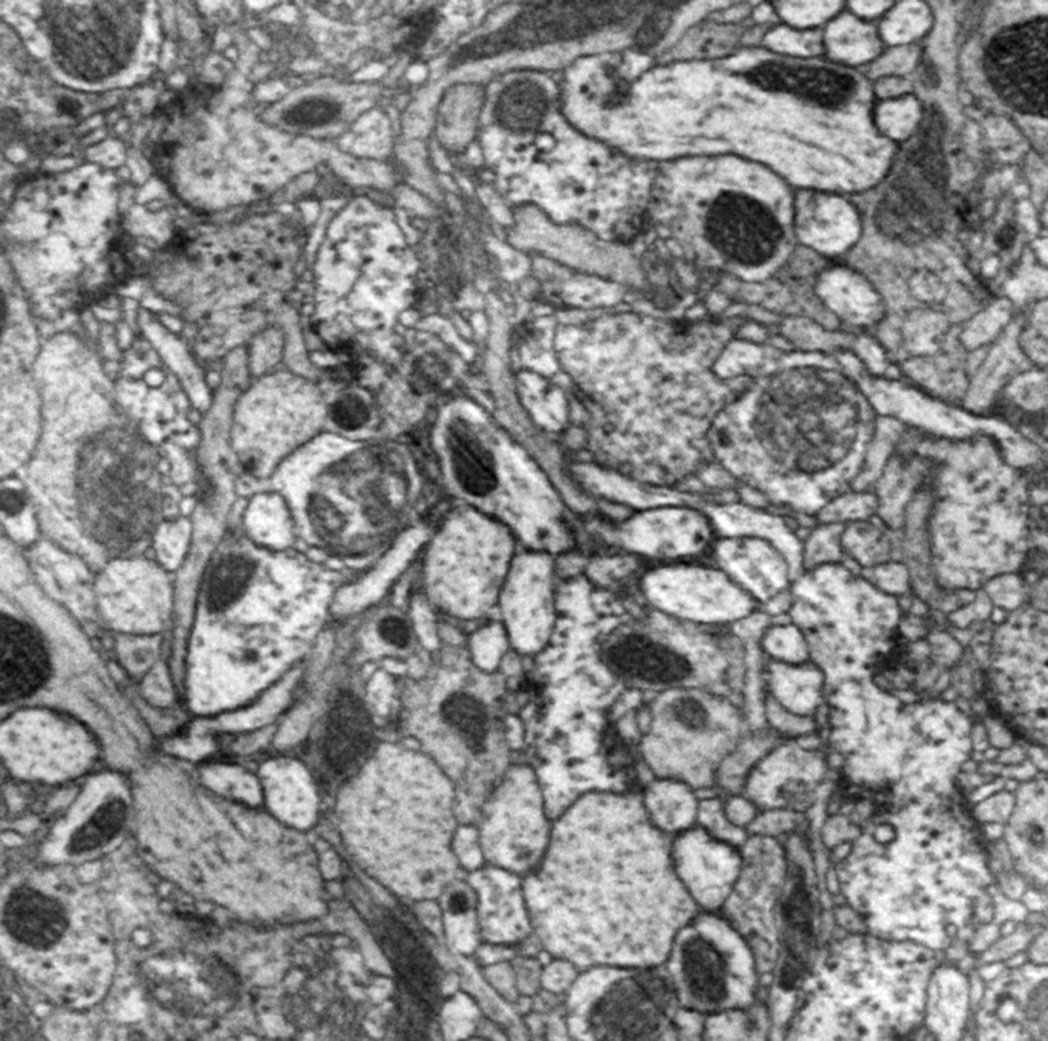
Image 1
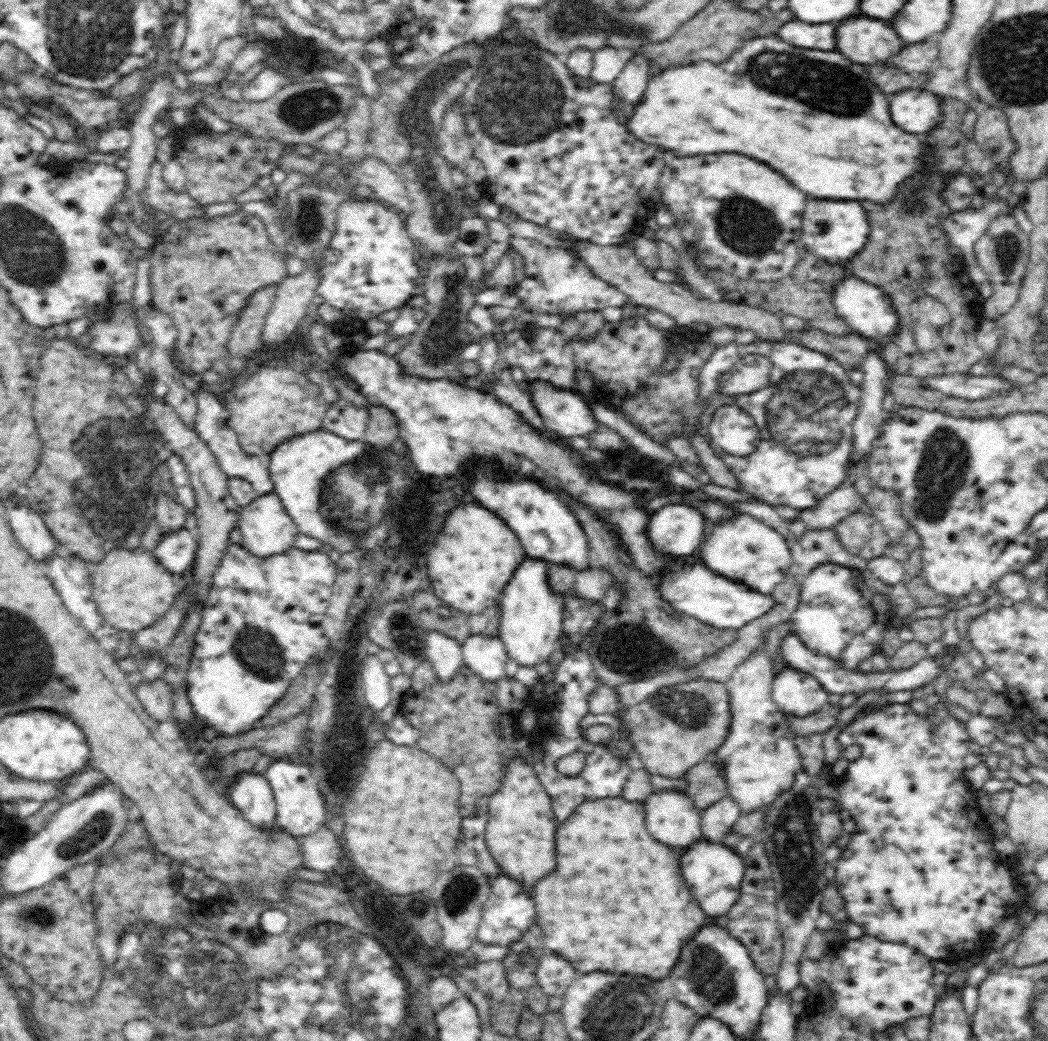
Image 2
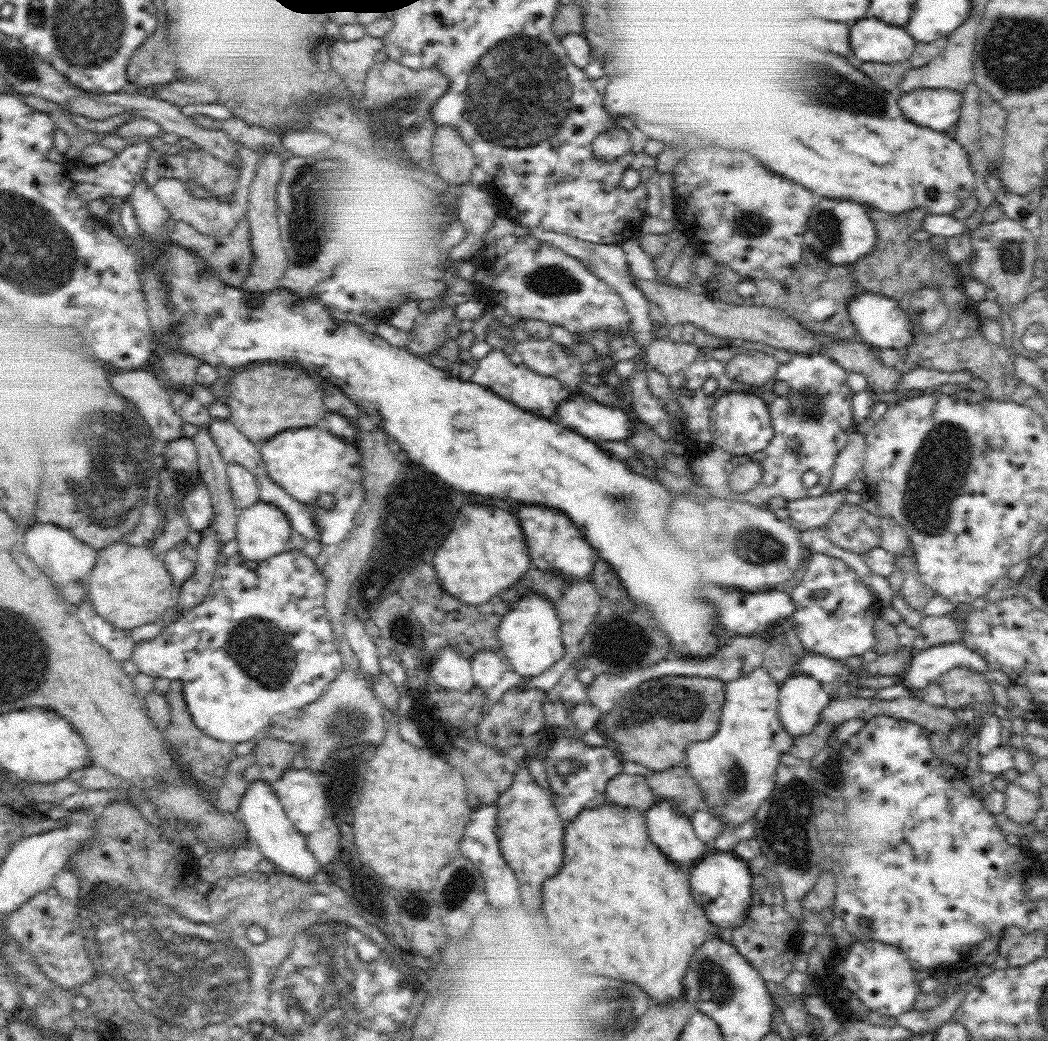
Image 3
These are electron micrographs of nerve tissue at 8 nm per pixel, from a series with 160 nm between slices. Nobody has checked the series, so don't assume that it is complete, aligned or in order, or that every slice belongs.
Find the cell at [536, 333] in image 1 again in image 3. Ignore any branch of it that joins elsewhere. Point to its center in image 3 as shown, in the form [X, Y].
[544, 357]

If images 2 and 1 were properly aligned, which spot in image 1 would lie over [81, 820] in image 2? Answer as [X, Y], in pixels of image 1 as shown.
[81, 820]

